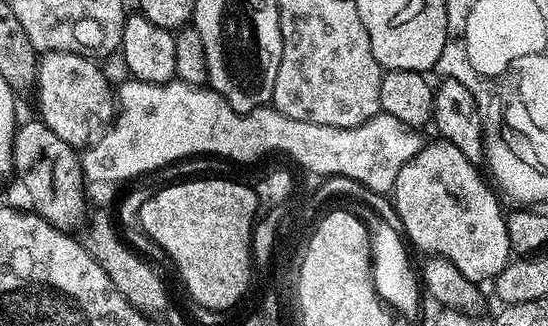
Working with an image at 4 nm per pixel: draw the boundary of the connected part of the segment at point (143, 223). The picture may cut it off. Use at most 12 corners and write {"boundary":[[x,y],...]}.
{"boundary":[[156,188],[139,227],[200,301],[236,306],[254,269],[255,191]]}

